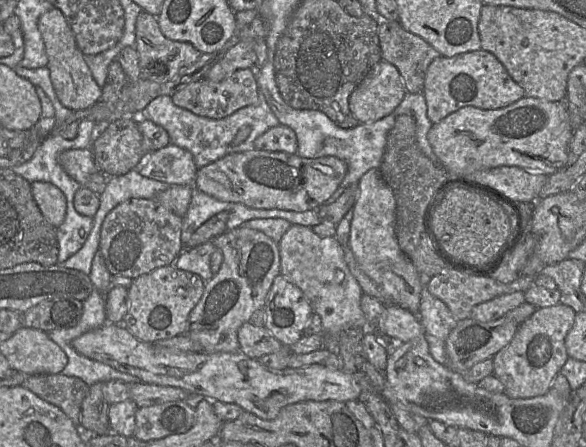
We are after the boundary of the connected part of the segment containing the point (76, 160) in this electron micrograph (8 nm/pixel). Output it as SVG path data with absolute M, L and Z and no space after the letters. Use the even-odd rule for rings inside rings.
M91 148L65 150L59 156L59 163L67 180L75 180L82 186L98 170Z

